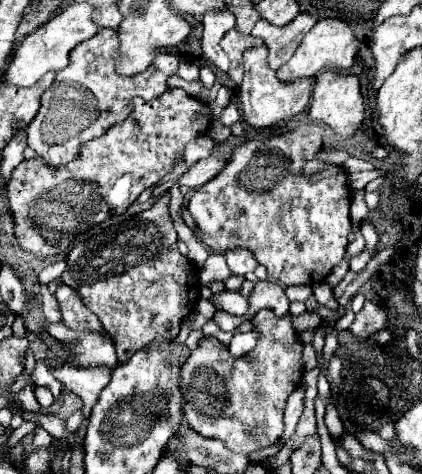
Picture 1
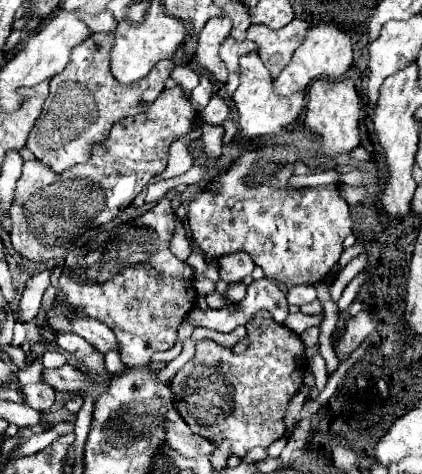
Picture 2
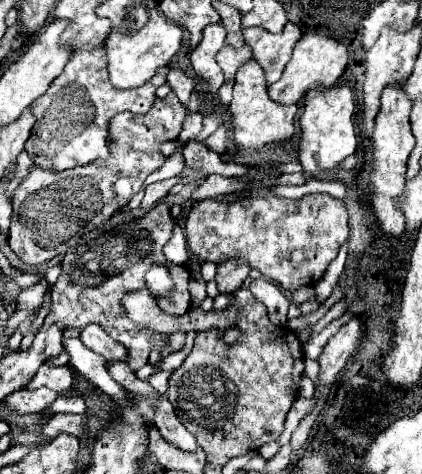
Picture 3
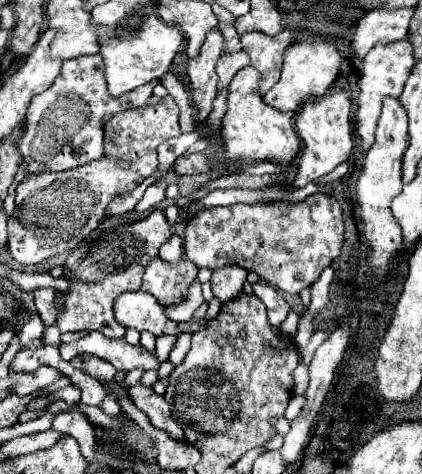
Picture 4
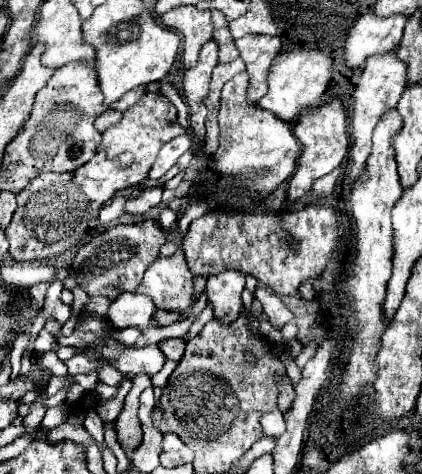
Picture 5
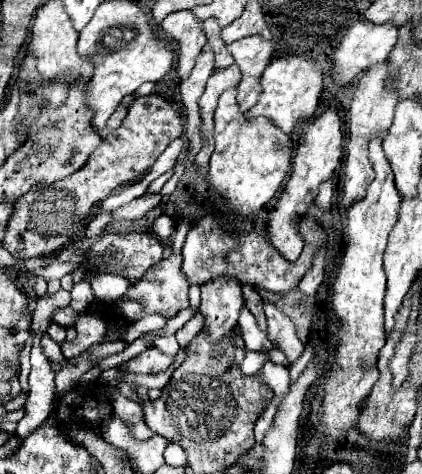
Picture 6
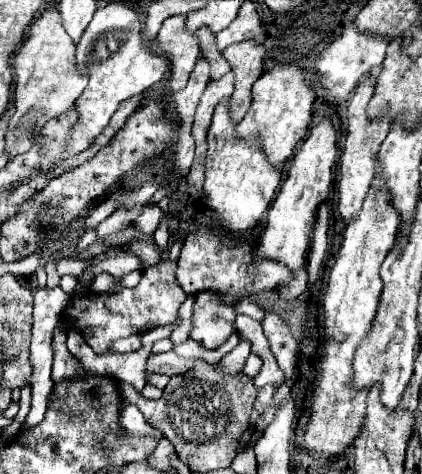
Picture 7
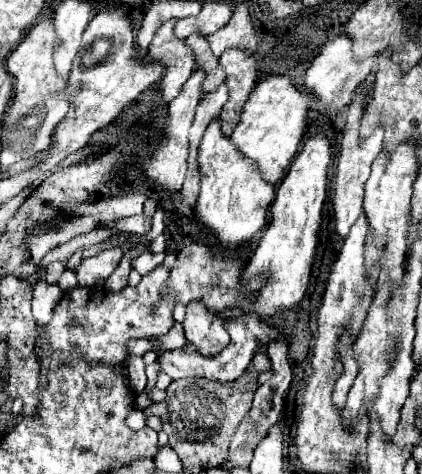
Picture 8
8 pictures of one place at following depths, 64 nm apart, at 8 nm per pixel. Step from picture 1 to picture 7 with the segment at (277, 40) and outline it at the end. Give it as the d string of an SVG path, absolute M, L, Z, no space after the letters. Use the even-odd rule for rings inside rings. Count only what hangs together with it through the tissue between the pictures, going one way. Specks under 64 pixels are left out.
M244 40L230 44L224 56L236 72L236 86L232 94L232 120L240 122L252 104L252 86L264 70L266 46L256 40Z

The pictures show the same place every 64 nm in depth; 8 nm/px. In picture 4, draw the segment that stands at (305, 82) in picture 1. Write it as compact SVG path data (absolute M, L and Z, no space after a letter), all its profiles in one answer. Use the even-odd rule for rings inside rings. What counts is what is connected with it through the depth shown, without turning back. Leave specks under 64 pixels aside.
M246 66L238 70L234 80L230 82L228 90L228 110L222 118L222 140L226 160L240 160L240 162L280 162L290 164L298 154L298 134L294 130L292 118L296 112L278 112L270 108L262 94L258 92L260 72L254 66Z

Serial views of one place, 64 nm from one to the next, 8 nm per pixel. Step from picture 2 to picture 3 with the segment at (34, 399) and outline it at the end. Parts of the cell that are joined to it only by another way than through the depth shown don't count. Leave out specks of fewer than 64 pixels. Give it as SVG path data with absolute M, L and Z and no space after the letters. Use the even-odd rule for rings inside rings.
M20 388L20 390L12 392L4 400L4 404L14 408L16 414L30 414L30 412L42 412L54 400L56 400L56 394L52 390L48 390L48 388L38 388L38 390Z

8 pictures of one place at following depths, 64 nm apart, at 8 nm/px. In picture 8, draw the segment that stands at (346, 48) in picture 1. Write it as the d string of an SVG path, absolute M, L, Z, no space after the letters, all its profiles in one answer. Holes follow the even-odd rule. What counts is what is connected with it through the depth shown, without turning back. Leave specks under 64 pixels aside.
M270 74L260 78L260 82L256 82L256 86L252 88L242 118L232 132L232 140L248 158L256 160L268 182L276 184L284 178L284 170L290 166L306 132L308 104L310 94L296 88L290 76Z

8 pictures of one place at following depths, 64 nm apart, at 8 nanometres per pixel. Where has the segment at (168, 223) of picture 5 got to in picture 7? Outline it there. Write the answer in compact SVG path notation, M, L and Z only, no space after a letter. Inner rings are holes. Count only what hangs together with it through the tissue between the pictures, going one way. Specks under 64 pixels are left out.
M167 217L163 218L163 220L160 222L157 230L153 234L153 240L154 243L160 247L160 250L165 250L168 241L169 241L170 233L168 230L168 219Z

